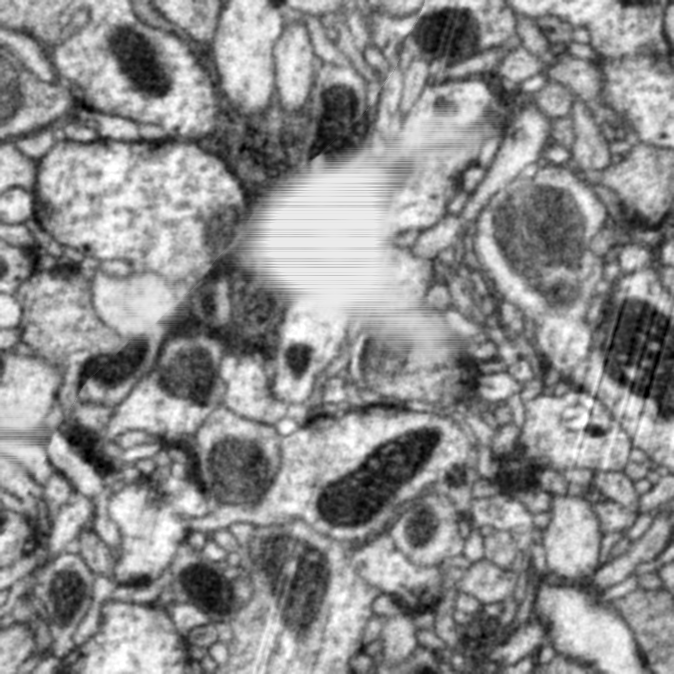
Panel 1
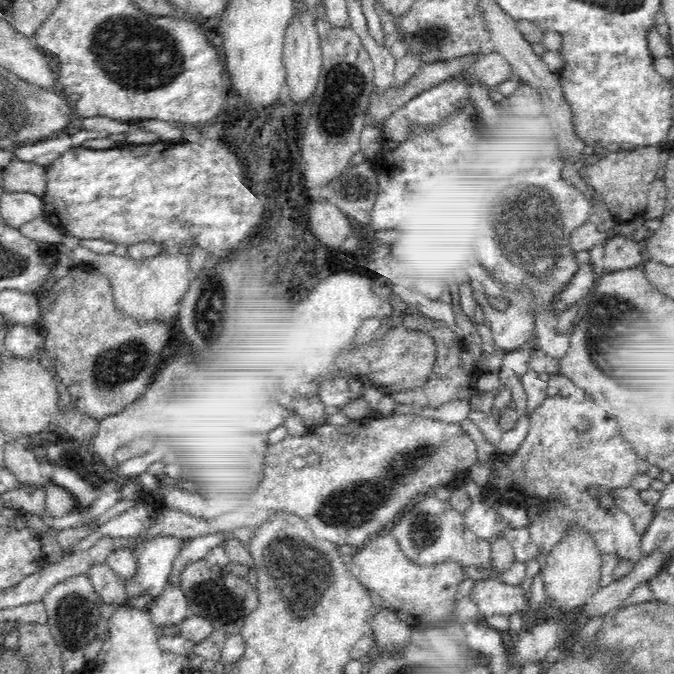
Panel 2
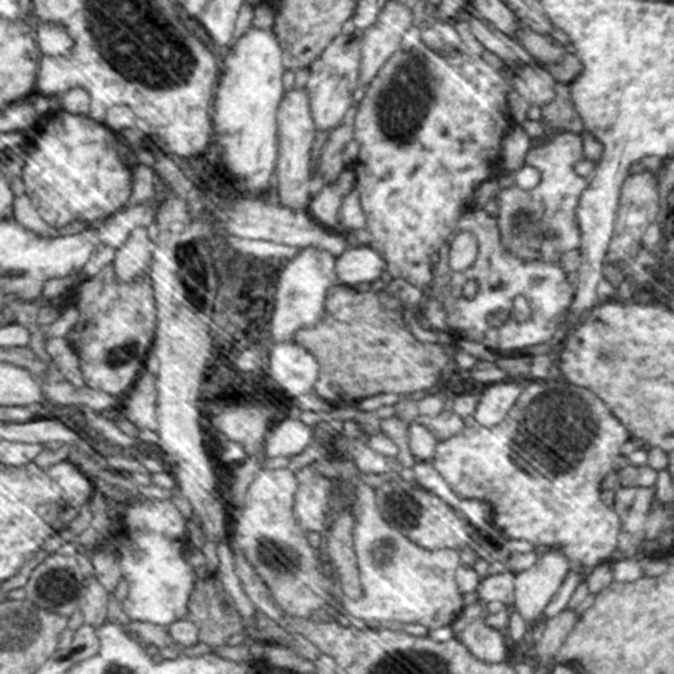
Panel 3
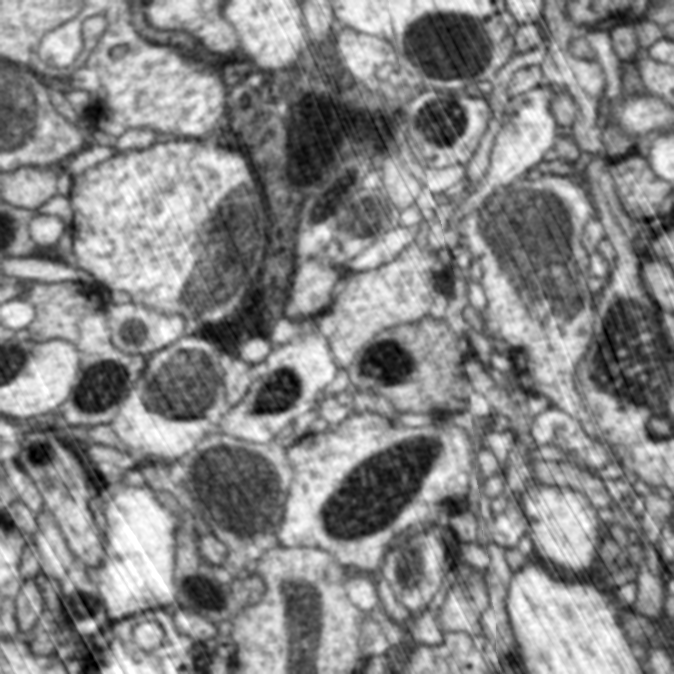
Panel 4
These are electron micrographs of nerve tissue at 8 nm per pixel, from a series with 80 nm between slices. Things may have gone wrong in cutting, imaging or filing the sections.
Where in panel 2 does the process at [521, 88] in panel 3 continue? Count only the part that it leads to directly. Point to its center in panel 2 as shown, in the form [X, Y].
[526, 102]

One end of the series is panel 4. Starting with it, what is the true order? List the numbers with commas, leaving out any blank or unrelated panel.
4, 1, 2, 3

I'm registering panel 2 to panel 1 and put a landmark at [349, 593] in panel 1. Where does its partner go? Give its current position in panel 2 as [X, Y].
[351, 599]

